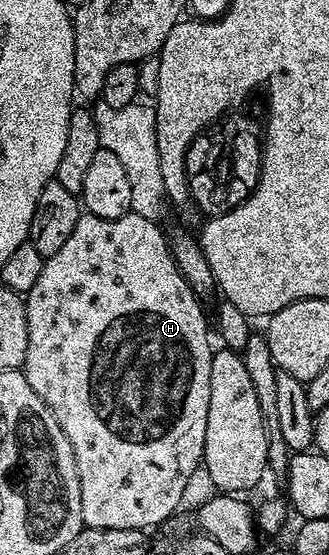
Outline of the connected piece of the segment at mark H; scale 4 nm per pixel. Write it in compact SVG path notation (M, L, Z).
M128 211L119 218L103 218L93 216L92 214L82 213L79 217L77 225L73 228L73 233L69 236L69 240L65 240L61 252L57 252L51 258L44 261L41 268L41 276L37 276L37 284L33 284L33 288L27 295L25 301L27 304L27 323L29 324L29 348L25 348L25 360L22 364L23 375L29 380L29 388L33 388L33 392L37 392L37 396L41 396L41 400L49 408L49 412L53 412L53 416L57 420L57 424L61 424L61 432L65 432L65 436L69 440L69 444L73 448L73 456L77 460L77 476L81 484L81 516L83 524L86 528L137 528L138 530L150 531L151 526L155 528L162 527L168 518L176 513L175 509L183 502L183 493L187 490L187 485L191 482L191 477L195 474L195 469L200 469L203 461L203 449L205 448L205 424L209 420L209 376L211 375L211 356L213 353L213 345L207 339L207 326L209 330L209 318L203 315L204 303L196 296L188 282L185 281L183 274L177 268L175 258L171 254L170 243L166 233L163 234L159 228L159 224L151 219L143 218L133 211Z

